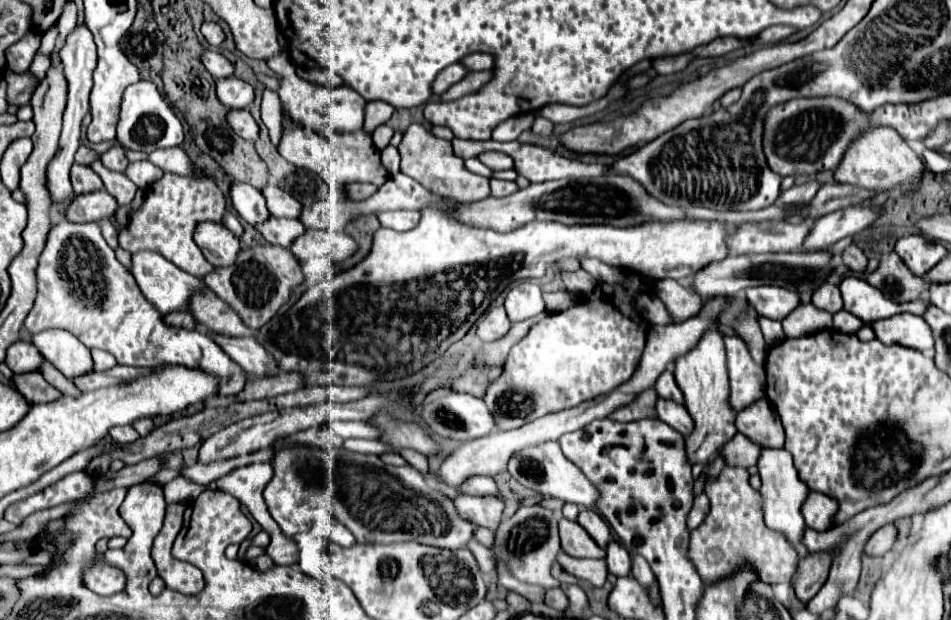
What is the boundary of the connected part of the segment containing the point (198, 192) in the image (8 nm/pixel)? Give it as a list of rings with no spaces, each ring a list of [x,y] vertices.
[[[165,174],[161,180],[147,188],[141,208],[131,216],[125,230],[119,232],[119,246],[131,254],[137,250],[153,250],[163,258],[173,262],[177,268],[203,278],[213,268],[205,262],[201,250],[193,242],[193,230],[197,222],[215,220],[221,222],[225,208],[225,198],[211,178],[181,178],[177,174]]]

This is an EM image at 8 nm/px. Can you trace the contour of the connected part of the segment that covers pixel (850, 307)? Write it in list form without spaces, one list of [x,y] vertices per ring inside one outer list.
[[[857,276],[845,278],[839,288],[843,294],[845,310],[867,324],[881,320],[881,318],[889,318],[897,312],[923,314],[929,304],[929,300],[925,300],[925,298],[917,300],[917,302],[909,302],[909,304],[889,302],[889,298],[885,298],[881,294],[881,290],[877,290],[875,286],[871,286],[869,282],[865,282],[863,278],[857,278]]]

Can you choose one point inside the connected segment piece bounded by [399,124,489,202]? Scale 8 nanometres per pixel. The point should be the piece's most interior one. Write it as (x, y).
(430, 160)

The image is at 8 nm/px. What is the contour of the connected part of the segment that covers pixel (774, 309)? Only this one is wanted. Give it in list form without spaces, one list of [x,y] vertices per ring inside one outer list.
[[[777,286],[749,288],[745,290],[745,298],[757,310],[757,314],[773,320],[783,320],[799,306],[799,294]]]

